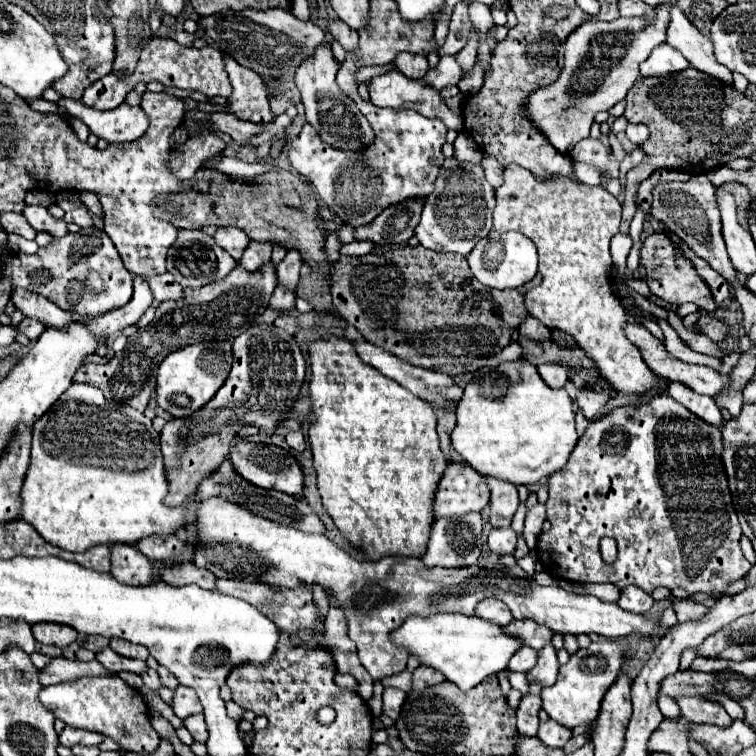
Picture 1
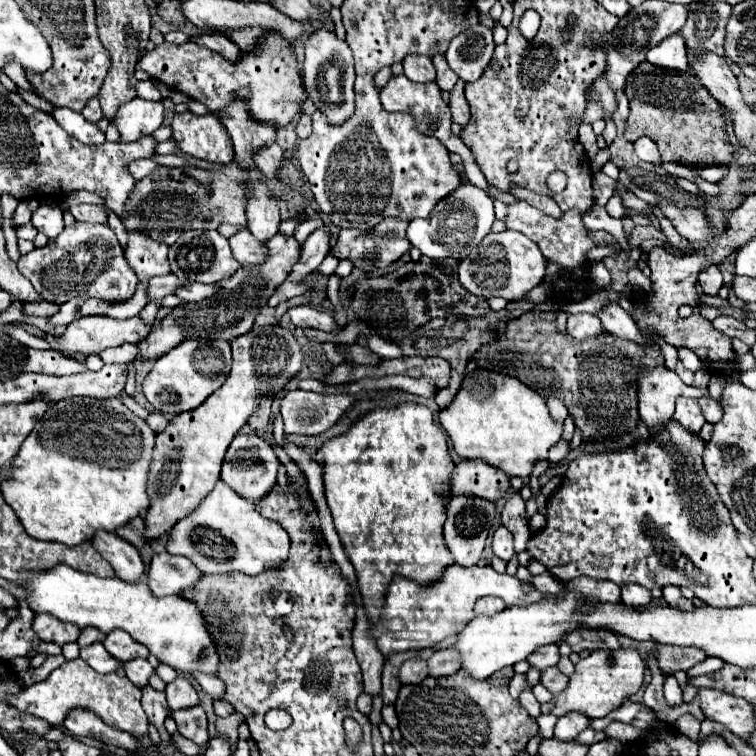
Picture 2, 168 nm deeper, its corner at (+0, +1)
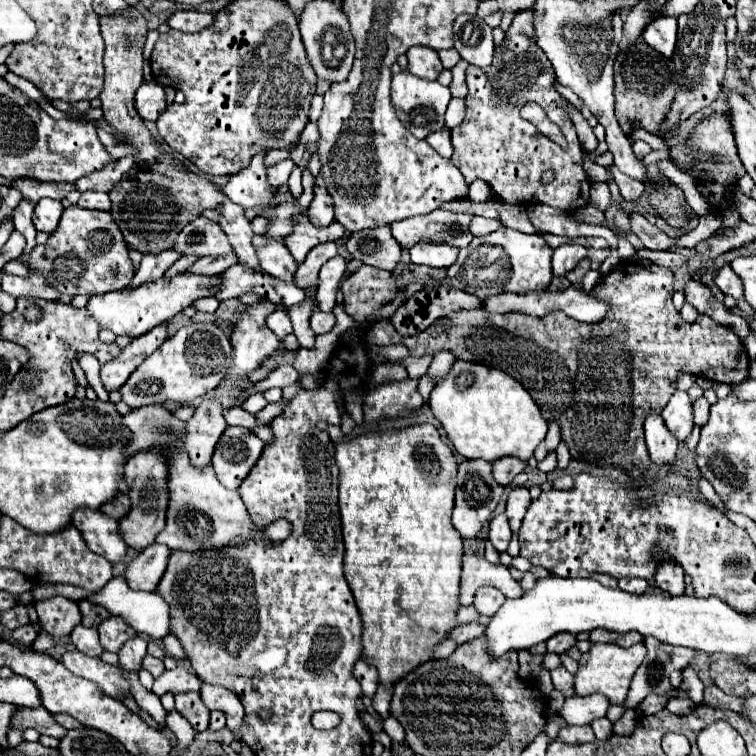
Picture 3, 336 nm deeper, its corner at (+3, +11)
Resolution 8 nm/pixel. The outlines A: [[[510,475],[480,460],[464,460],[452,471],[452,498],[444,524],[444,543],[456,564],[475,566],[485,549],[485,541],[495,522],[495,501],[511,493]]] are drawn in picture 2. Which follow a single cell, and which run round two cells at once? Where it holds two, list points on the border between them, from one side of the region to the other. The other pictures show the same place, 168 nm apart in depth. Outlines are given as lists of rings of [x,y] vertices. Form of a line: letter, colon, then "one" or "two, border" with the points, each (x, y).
A: two, border (452, 496), (457, 493), (470, 493), (487, 498), (493, 502)

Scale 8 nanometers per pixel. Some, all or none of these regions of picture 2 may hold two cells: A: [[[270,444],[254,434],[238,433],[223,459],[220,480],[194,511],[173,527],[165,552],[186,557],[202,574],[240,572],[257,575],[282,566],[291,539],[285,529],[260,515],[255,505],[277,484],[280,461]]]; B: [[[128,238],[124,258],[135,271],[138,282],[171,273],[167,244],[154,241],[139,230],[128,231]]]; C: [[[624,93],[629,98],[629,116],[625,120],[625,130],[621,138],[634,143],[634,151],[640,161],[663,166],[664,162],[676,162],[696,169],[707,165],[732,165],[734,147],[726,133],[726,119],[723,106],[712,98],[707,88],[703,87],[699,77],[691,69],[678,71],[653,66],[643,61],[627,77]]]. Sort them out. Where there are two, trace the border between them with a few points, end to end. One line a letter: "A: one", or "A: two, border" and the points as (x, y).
A: two, border (220, 480), (238, 493), (255, 504)
B: one
C: two, border (634, 142), (642, 135), (647, 136), (655, 144), (658, 153), (664, 161)

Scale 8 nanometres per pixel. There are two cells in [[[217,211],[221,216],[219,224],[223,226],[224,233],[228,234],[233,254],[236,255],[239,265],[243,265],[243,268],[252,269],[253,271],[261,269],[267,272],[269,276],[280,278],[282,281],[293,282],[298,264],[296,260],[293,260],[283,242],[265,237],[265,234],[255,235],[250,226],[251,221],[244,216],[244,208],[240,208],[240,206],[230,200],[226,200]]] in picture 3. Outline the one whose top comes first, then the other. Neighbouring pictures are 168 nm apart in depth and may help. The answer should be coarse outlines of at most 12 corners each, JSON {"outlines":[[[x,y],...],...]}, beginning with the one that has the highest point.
{"outlines":[[[226,200],[217,209],[233,254],[243,268],[260,270],[244,208]],[[253,235],[261,270],[293,282],[298,264],[283,242]]]}

